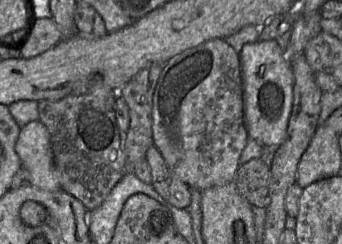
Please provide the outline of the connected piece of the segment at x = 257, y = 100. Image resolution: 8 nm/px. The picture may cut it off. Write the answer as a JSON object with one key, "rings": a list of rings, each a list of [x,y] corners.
{"rings":[[[274,40],[246,44],[239,54],[243,88],[243,123],[249,139],[264,147],[278,147],[286,137],[293,105],[291,59]]]}

